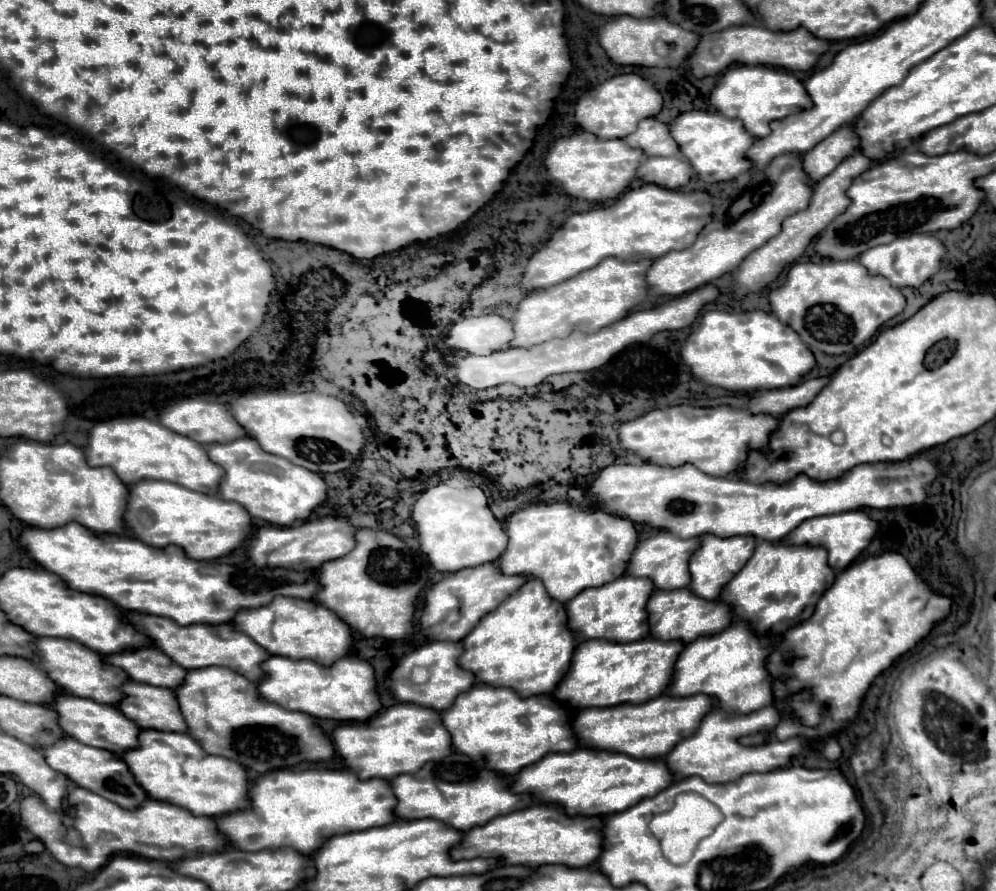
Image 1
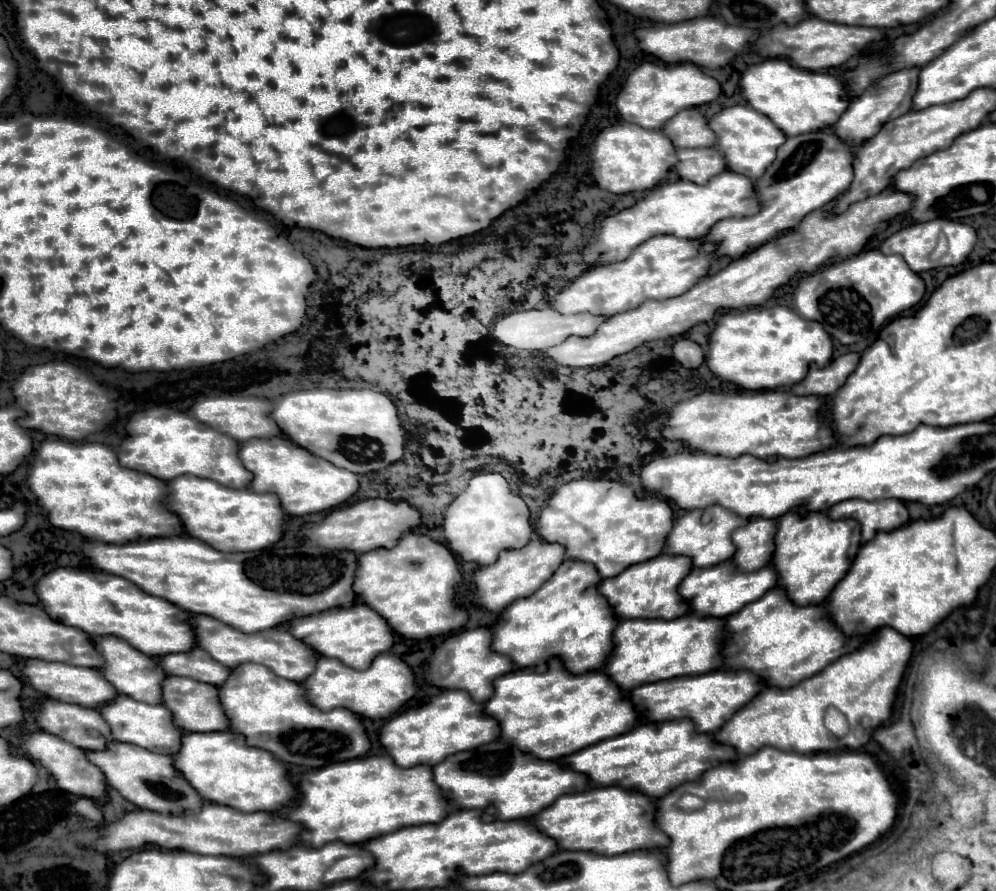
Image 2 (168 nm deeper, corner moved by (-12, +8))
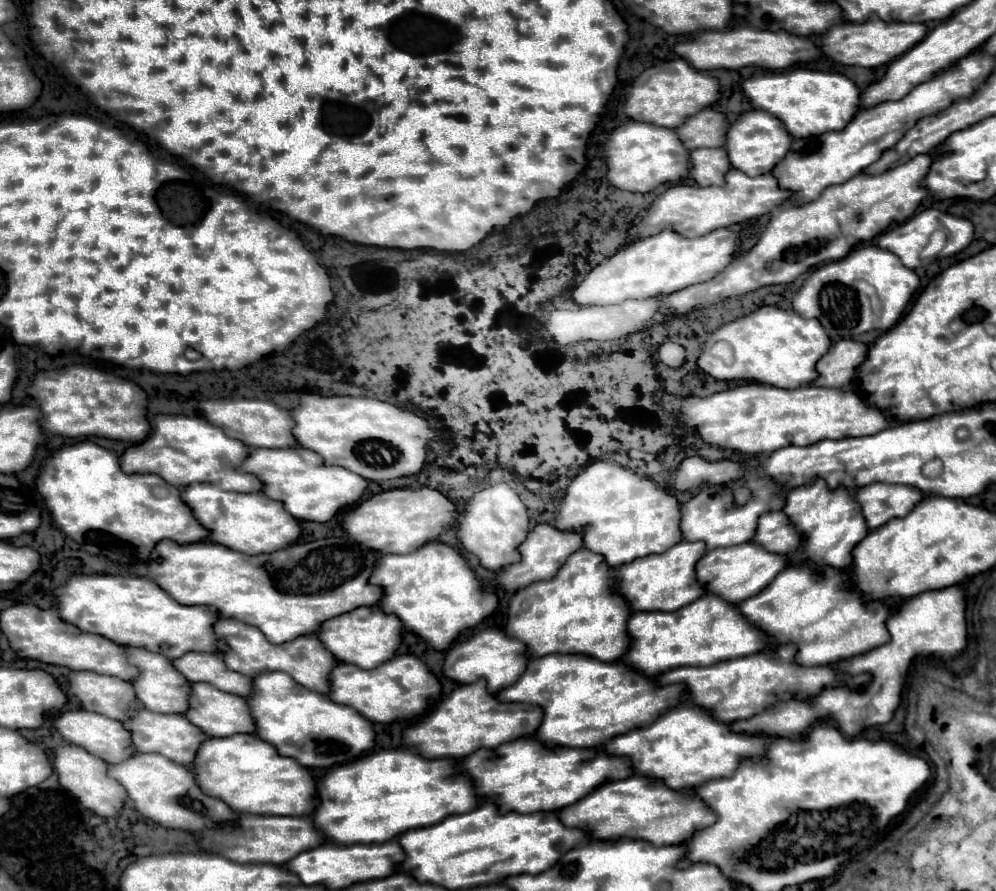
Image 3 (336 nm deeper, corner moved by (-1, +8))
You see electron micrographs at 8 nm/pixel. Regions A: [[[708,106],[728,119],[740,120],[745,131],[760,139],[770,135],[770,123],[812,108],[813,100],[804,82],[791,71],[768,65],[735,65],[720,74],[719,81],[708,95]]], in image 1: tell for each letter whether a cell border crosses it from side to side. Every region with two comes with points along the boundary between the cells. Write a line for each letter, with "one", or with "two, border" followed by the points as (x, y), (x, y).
A: one

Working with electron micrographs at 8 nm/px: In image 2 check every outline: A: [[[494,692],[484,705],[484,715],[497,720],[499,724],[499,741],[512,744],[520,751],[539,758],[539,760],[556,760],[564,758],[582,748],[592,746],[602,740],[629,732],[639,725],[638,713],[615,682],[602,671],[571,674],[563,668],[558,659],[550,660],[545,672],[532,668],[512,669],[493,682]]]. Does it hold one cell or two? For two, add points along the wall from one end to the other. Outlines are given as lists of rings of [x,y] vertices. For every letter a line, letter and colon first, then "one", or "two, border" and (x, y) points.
A: one

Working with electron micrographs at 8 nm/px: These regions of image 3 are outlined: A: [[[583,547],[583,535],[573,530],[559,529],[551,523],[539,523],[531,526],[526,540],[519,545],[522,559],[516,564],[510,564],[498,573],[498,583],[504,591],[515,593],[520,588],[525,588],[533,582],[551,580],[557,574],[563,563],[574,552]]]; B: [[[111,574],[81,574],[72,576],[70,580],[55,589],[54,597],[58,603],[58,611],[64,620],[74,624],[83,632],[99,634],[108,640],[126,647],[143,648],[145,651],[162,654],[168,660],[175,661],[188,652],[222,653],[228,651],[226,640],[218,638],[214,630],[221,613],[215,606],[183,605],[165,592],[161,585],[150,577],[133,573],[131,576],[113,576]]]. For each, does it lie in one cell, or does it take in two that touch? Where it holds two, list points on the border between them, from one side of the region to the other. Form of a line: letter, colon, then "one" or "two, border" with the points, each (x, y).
A: one
B: one

